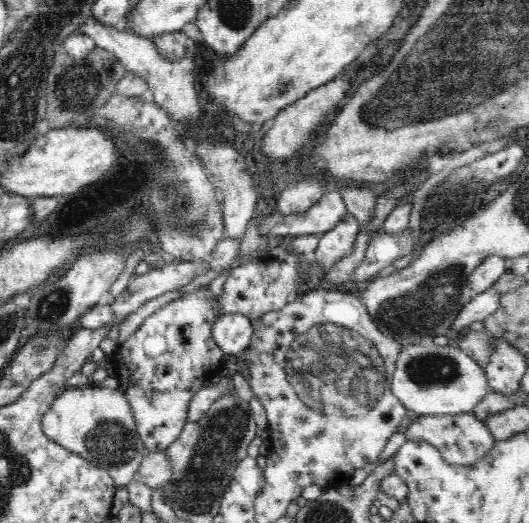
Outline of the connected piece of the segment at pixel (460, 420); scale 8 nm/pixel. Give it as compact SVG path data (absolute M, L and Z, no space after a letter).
M471 413L459 415L423 415L417 417L405 431L407 440L415 442L429 442L443 457L447 465L473 465L483 459L487 450L493 449L495 438L489 432L485 423L481 423L477 416Z

